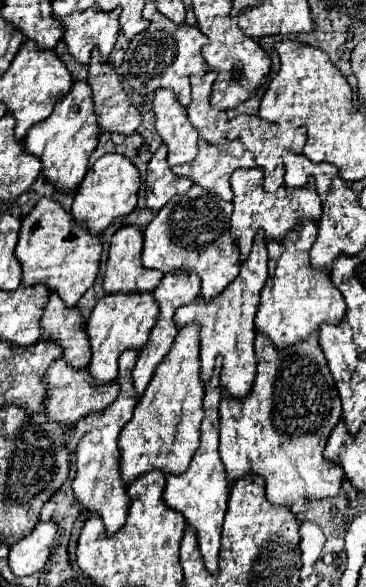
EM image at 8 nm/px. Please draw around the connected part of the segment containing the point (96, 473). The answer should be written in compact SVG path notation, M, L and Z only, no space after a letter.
M123 351L121 359L119 359L119 385L121 385L121 393L117 397L117 401L113 401L109 407L105 407L105 411L101 411L101 415L87 415L85 421L93 427L91 431L87 431L83 435L83 439L79 441L75 455L77 455L77 477L73 481L73 491L75 491L75 499L79 501L79 505L91 513L99 513L103 517L103 523L107 527L107 533L113 535L117 533L117 529L121 529L125 525L127 519L127 511L129 511L129 495L127 495L127 487L125 483L121 483L121 473L119 473L119 459L121 459L121 451L117 445L119 433L125 427L125 423L131 421L133 409L137 405L137 391L133 391L133 379L129 379L131 371L133 371L133 363L137 363L137 355L139 351Z

